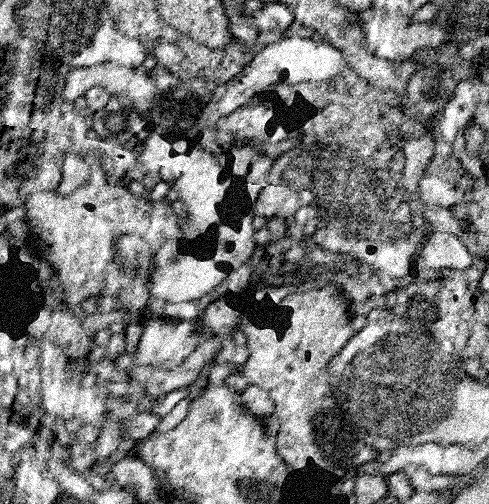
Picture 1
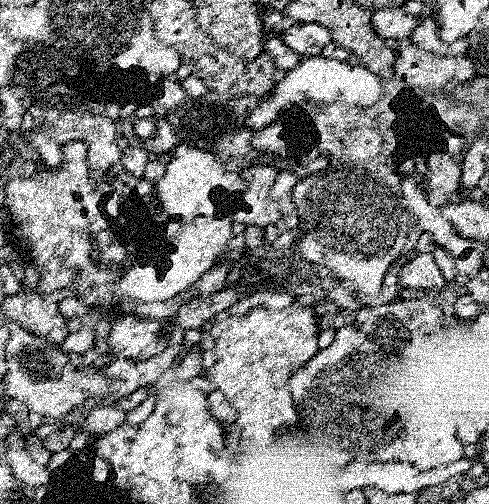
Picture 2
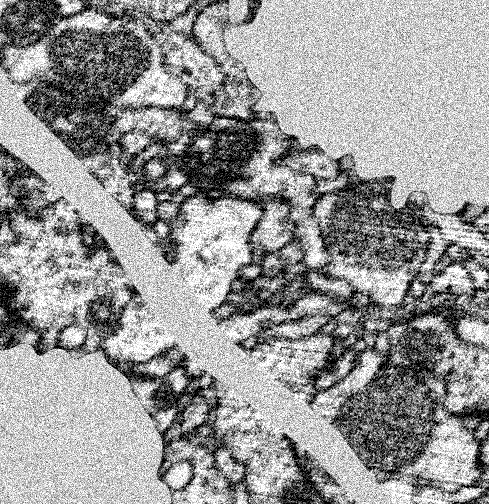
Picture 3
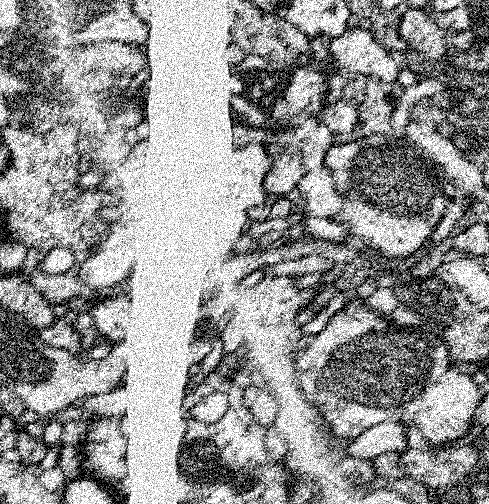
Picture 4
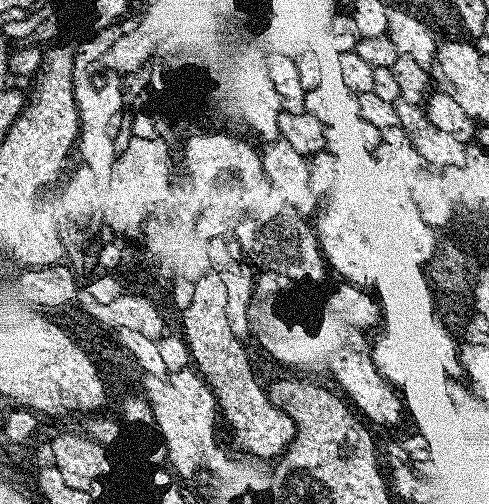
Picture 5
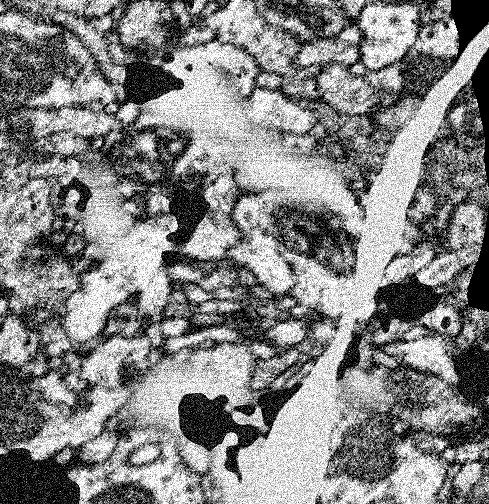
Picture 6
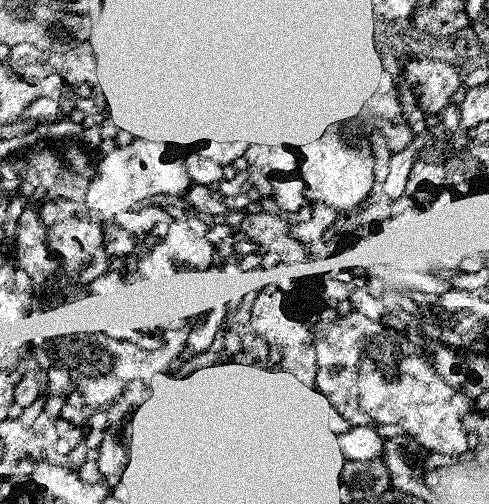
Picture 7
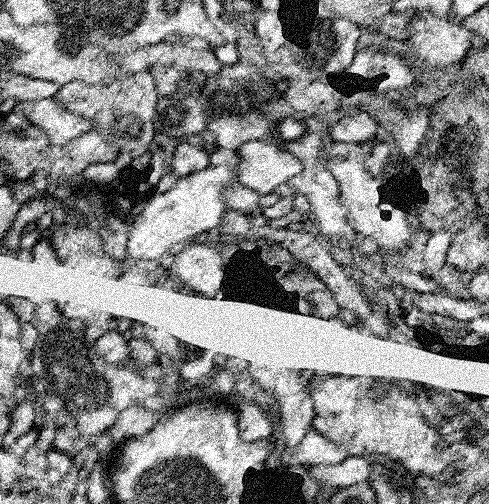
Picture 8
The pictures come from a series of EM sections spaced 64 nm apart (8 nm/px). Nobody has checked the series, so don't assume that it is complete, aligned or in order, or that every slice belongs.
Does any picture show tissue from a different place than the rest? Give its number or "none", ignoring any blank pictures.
5

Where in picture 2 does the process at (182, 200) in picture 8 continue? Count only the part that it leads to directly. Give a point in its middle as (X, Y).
(198, 195)

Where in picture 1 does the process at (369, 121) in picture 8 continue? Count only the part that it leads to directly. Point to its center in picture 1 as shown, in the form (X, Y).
(251, 122)

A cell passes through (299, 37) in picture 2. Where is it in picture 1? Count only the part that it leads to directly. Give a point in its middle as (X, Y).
(276, 17)

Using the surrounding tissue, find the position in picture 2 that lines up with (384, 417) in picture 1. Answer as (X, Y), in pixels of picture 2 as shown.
(347, 433)

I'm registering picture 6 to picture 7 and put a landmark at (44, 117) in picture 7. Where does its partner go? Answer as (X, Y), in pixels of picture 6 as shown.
(20, 229)

